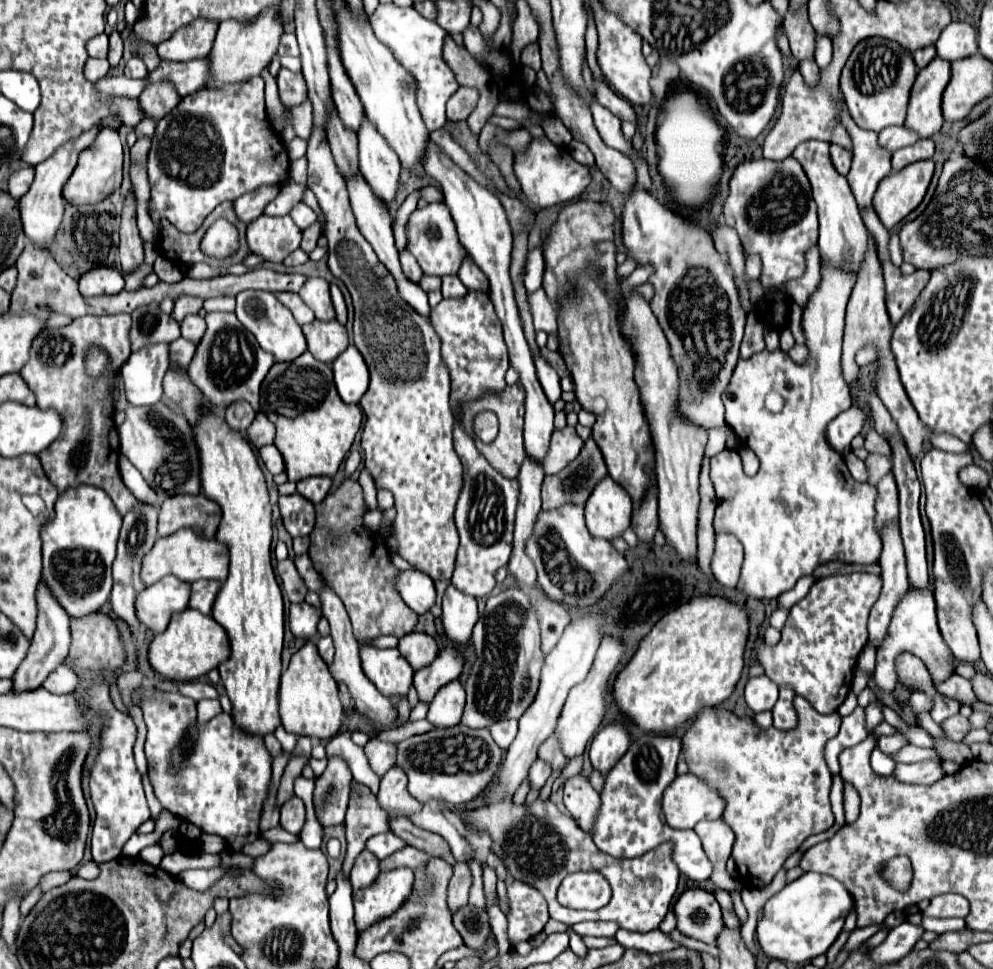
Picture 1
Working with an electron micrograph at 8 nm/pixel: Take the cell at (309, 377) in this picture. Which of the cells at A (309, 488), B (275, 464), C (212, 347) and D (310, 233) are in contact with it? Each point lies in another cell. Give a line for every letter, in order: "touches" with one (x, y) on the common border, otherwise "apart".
A: touches (314, 476)
B: touches (280, 455)
C: touches (261, 385)
D: apart

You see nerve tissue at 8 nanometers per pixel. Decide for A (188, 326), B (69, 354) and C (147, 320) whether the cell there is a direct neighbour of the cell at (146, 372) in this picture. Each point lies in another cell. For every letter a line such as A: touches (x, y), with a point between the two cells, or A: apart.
A: apart
B: touches (125, 361)
C: touches (150, 345)

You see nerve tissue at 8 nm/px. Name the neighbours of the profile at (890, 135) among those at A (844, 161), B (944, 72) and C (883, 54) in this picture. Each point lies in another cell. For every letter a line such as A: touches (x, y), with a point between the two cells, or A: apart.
A: apart
B: touches (912, 130)
C: touches (891, 125)

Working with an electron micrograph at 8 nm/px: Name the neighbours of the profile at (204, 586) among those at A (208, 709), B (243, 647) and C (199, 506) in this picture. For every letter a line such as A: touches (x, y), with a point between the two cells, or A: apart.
A: apart
B: touches (216, 598)
C: apart

